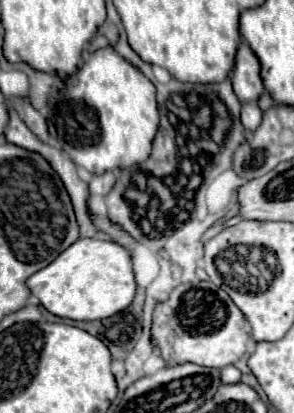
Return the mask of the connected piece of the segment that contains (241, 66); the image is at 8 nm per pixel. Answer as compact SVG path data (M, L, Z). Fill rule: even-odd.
M244 40L240 42L234 60L232 88L234 94L240 98L240 102L252 102L264 92L260 80L260 62Z

